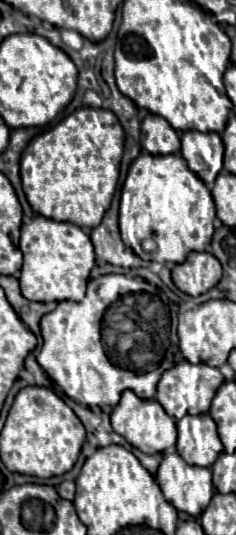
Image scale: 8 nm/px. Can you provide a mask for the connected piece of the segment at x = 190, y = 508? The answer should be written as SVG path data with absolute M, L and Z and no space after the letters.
M164 452L156 480L160 482L164 498L176 510L190 516L202 514L214 496L210 470L186 464L178 452Z

